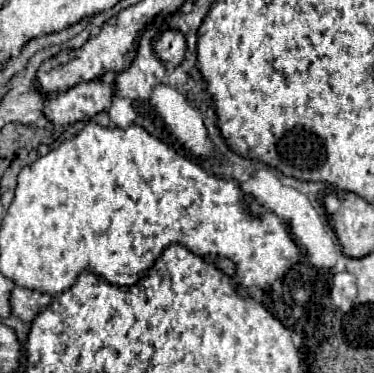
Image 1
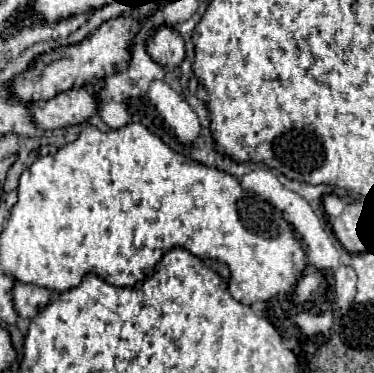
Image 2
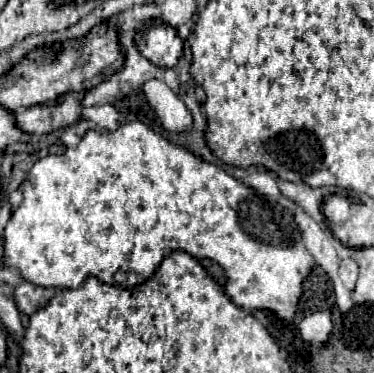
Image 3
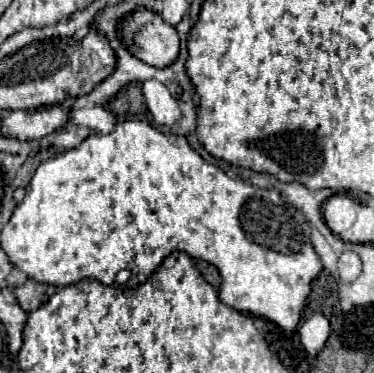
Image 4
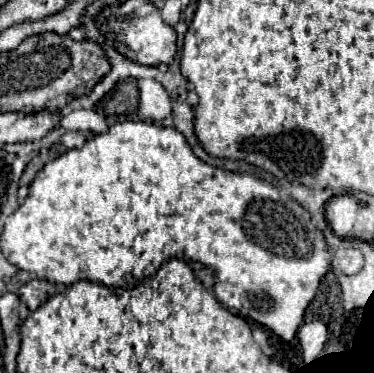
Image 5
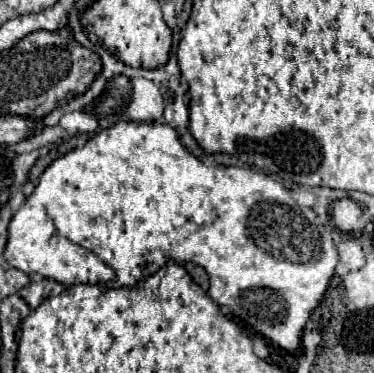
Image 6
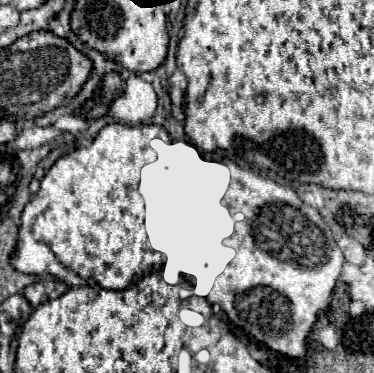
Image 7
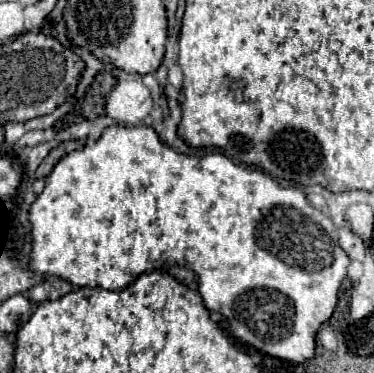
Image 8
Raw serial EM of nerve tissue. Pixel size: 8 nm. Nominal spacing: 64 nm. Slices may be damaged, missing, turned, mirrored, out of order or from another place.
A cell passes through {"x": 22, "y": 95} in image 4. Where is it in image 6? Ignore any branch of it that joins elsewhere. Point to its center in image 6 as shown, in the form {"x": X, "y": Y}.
{"x": 45, "y": 71}

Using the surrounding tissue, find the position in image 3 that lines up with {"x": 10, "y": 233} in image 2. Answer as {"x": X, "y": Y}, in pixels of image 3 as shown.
{"x": 10, "y": 233}

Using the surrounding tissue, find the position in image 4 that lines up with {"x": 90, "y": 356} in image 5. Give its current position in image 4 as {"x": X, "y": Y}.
{"x": 90, "y": 356}

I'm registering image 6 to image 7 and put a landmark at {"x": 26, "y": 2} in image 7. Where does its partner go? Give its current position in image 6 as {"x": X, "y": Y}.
{"x": 26, "y": 2}

